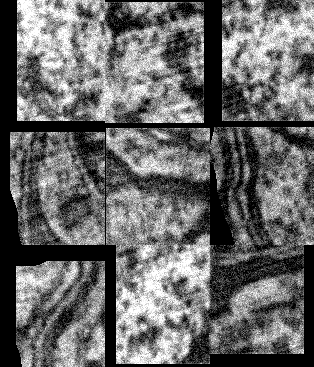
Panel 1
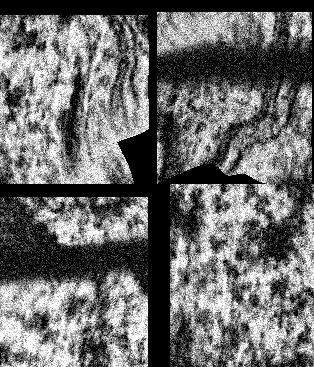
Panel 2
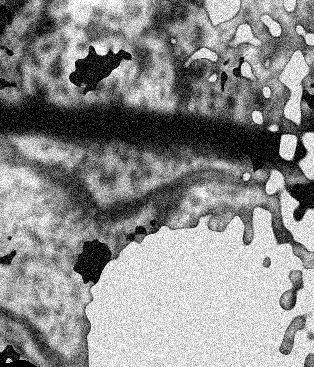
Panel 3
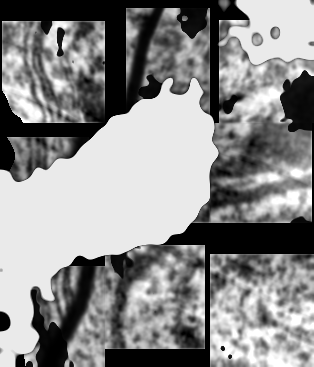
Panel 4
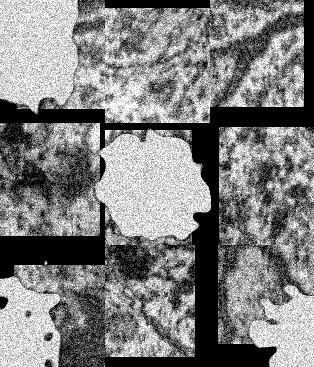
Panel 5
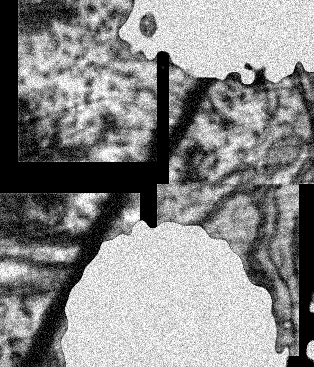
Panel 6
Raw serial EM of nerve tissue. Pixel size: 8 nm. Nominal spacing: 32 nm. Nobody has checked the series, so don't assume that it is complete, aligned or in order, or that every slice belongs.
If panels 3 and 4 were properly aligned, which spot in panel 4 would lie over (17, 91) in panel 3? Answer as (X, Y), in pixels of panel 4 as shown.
(67, 76)

